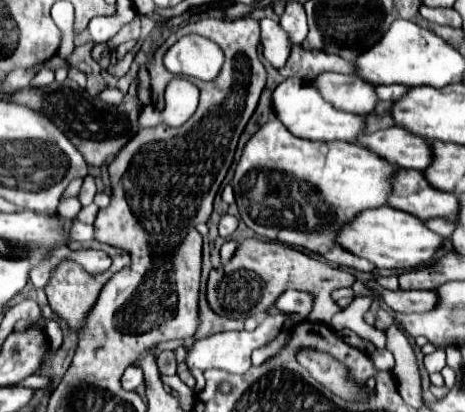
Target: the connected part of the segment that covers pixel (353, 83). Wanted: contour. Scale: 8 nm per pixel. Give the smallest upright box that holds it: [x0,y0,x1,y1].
[314,73,378,115]

